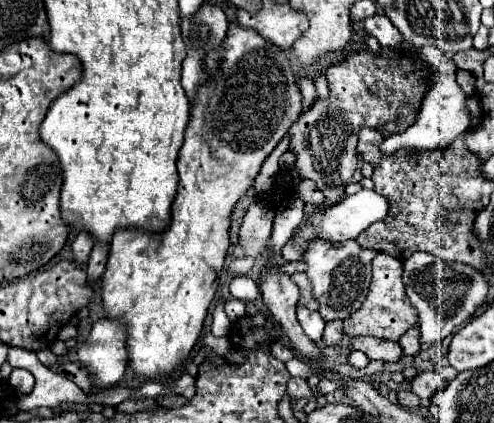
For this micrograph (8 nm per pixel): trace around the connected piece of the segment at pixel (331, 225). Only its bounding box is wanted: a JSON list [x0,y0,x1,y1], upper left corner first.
[283,191,389,263]

